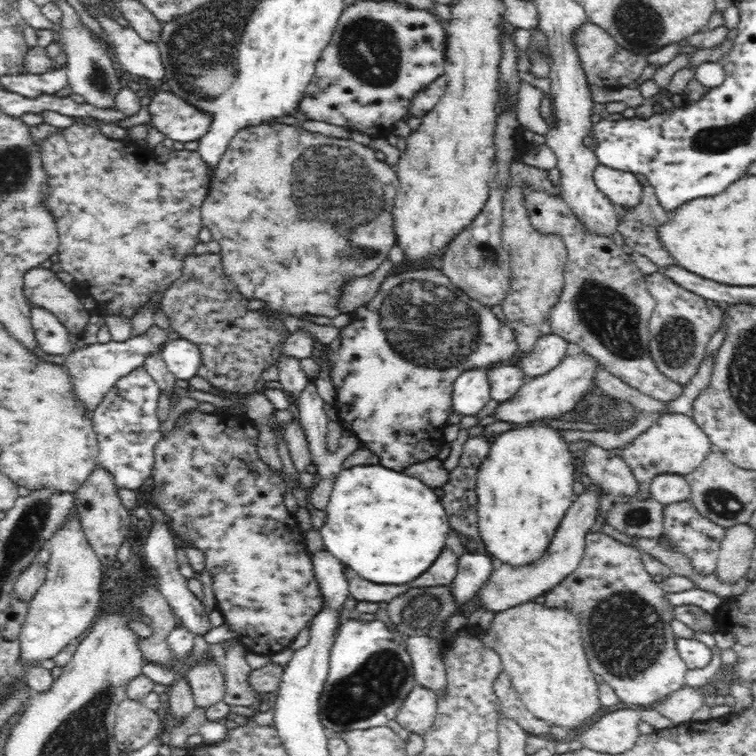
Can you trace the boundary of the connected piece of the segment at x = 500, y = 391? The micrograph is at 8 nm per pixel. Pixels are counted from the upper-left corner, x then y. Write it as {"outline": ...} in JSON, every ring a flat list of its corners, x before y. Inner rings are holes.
{"outline":[[517,363,500,364,487,371,487,380,490,383,491,398,506,402,522,388,528,376]]}

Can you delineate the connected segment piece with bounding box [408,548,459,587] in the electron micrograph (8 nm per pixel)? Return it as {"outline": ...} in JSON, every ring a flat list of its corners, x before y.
{"outline":[[442,550,440,558,434,562,434,566,430,566,430,570,426,570,418,580,414,580,409,587,436,587,449,586,457,576,459,568,459,558,450,550]]}

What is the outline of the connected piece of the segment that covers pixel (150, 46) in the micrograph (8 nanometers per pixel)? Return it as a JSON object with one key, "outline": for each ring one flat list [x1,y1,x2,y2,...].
{"outline":[[89,10,89,15,109,34,115,44,117,58,125,71,142,82,163,80,166,70,158,44,142,39,130,27,122,27,122,22,116,22,108,12,97,14]]}

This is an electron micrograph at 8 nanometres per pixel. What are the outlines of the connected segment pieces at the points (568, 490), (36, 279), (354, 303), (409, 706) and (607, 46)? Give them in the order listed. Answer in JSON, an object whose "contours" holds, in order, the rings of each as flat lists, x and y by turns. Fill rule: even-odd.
{"contours":[[[520,428,497,435,491,443,489,453,479,466,476,480,478,497,478,534,486,553,502,564,514,567,538,562,546,554,555,531,575,499,572,490,572,454,565,440,558,440,552,428]],[[36,267,28,270,23,278,23,293,31,306,44,307,57,319,72,338,86,330,90,314,81,298,72,291,51,269]],[[389,258,380,264,372,274,347,280,343,285,340,300,336,304,340,312,353,314,358,308,364,308,376,296,380,285,392,272,391,264,388,262]],[[417,685,406,696,396,713,395,720,406,730,421,735,429,729,437,715,437,694]],[[590,22,584,24,578,30,574,39,576,39,576,49,578,49,580,63,584,67,591,86,598,85,600,88,611,87,612,89,630,87,641,78,644,67,648,63,645,55,634,54,622,48,610,33]]]}

